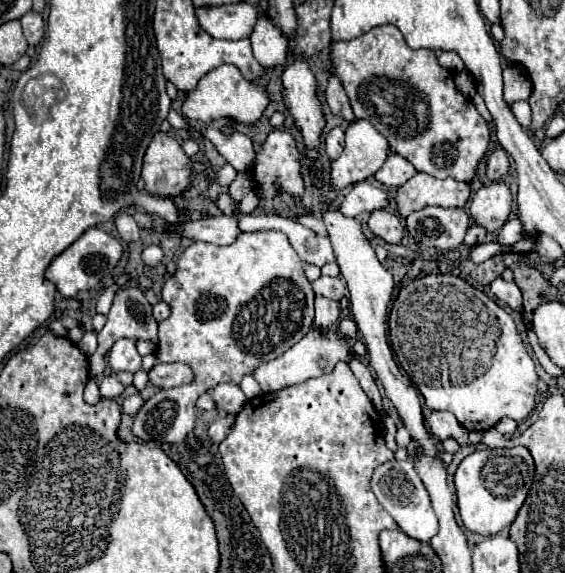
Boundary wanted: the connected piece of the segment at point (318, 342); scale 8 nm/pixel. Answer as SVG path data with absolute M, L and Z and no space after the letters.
M337 323L329 329L327 335L321 335L319 329L313 325L311 331L299 343L295 343L289 351L285 351L281 357L277 357L269 363L261 363L261 367L257 367L257 371L253 371L253 377L261 385L263 393L271 393L271 391L279 391L289 385L303 383L311 377L329 373L329 371L333 371L337 361L349 361L351 357L353 355L351 355L351 349L347 347L347 341L337 335Z

